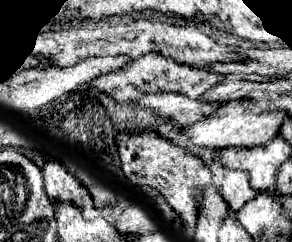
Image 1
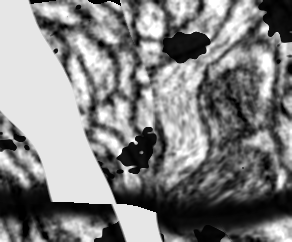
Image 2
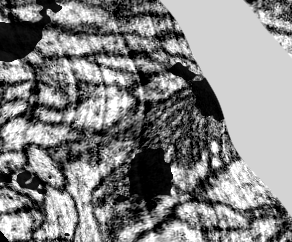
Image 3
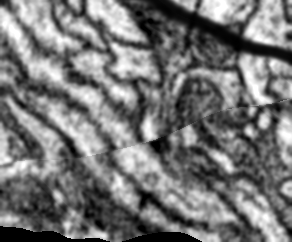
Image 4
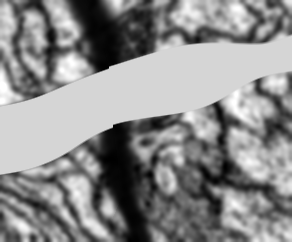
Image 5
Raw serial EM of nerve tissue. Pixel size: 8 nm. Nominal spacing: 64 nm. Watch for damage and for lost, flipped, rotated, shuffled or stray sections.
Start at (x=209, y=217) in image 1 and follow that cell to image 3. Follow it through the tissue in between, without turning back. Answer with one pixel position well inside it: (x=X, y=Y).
(x=61, y=215)

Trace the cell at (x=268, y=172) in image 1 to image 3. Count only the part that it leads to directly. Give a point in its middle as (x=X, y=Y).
(x=17, y=136)

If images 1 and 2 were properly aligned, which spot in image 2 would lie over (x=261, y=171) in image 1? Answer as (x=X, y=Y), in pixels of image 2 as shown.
(x=113, y=105)

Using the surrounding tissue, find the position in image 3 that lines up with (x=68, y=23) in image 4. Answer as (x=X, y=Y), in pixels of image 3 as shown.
(x=45, y=91)

